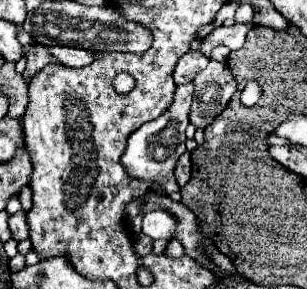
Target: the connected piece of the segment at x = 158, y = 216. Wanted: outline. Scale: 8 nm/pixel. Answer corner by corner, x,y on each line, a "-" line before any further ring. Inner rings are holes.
158,209
151,211
142,217
142,233
150,239
164,239
166,243
176,239
178,231
178,219
174,215
168,215
168,211

